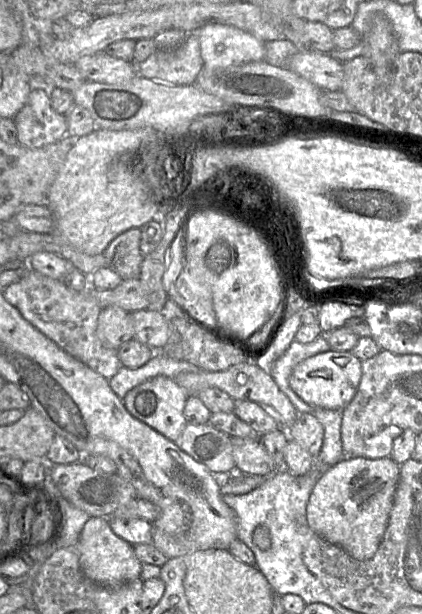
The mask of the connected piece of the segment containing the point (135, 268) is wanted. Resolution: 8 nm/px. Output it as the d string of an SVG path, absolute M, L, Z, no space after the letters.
M131 228L116 238L103 252L108 266L123 280L140 276L144 255L140 249L141 229Z

